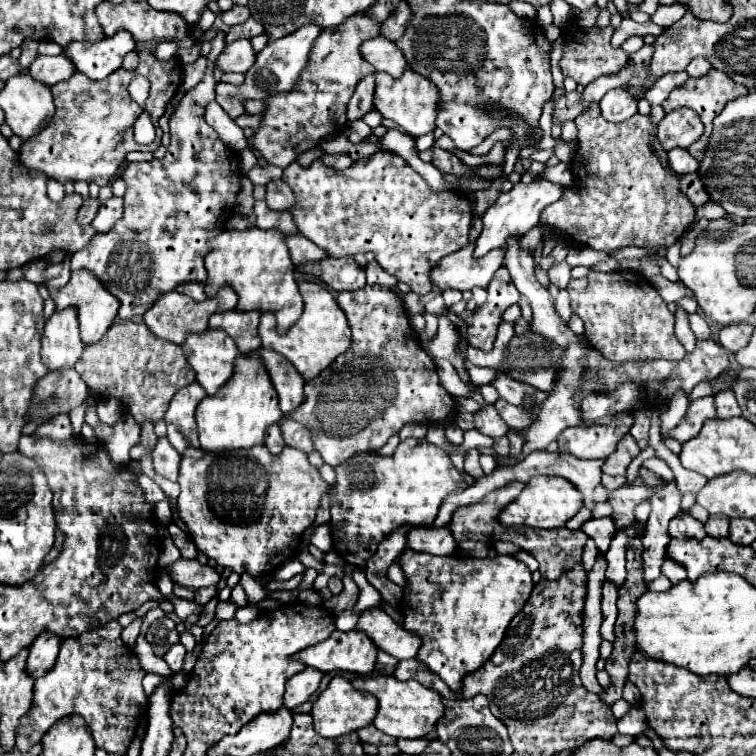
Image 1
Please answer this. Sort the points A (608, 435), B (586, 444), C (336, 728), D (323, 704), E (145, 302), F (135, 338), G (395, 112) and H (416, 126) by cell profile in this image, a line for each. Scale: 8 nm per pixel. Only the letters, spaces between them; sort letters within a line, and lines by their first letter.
A B
C D
E
F
G H

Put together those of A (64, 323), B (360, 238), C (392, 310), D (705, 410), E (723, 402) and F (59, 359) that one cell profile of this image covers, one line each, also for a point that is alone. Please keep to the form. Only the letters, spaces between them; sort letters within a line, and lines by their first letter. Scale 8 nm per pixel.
A F
B
C
D
E

